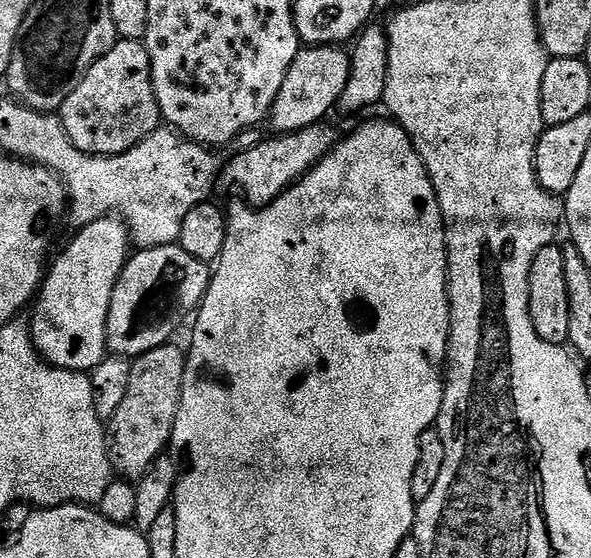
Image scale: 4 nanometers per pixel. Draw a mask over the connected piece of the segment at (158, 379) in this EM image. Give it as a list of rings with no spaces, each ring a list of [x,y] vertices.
[[[175,343],[150,349],[134,358],[129,375],[129,391],[121,407],[117,407],[113,419],[105,425],[107,458],[111,461],[112,470],[122,480],[138,483],[147,474],[151,464],[164,456],[170,446],[186,366],[184,350],[179,350]]]

